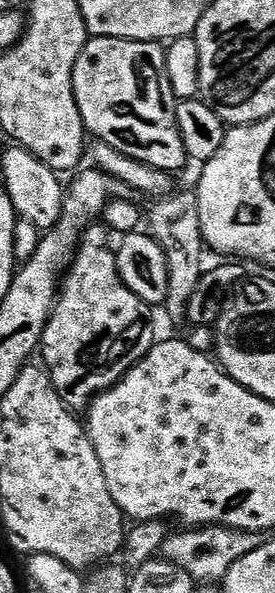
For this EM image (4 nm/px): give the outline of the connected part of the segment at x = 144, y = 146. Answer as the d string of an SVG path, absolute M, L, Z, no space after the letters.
M106 36L90 39L75 62L73 89L85 131L90 137L159 171L177 174L187 164L183 138L177 125L175 97L165 69L165 48L160 43L135 42Z

